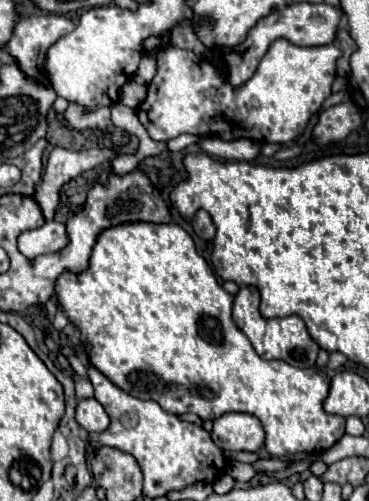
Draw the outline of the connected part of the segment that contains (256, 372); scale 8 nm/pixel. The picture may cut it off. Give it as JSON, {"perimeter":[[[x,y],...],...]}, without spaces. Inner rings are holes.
{"perimeter":[[[136,222],[136,224],[122,224],[116,228],[108,228],[104,230],[98,240],[96,246],[92,250],[92,258],[90,258],[90,268],[82,274],[62,274],[56,280],[56,294],[58,300],[68,316],[68,320],[72,320],[76,324],[76,328],[80,330],[82,340],[90,346],[88,358],[90,364],[94,364],[104,376],[108,376],[118,388],[122,388],[124,392],[142,398],[142,400],[154,400],[158,402],[166,412],[172,414],[184,414],[184,412],[194,412],[196,416],[200,416],[202,420],[216,420],[218,416],[226,414],[226,412],[246,412],[256,416],[266,432],[266,442],[264,448],[272,458],[292,458],[296,454],[320,454],[326,448],[330,448],[332,444],[336,444],[342,436],[344,436],[344,426],[346,426],[346,418],[342,416],[330,416],[326,412],[322,412],[322,400],[326,400],[326,392],[330,390],[330,378],[324,370],[320,368],[296,368],[286,364],[284,360],[262,360],[250,340],[246,338],[246,334],[234,324],[232,320],[232,294],[228,294],[216,280],[214,272],[210,270],[210,266],[206,264],[206,260],[196,252],[196,244],[192,240],[192,236],[180,228],[178,224],[146,224],[146,222]]]}

